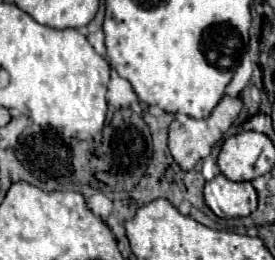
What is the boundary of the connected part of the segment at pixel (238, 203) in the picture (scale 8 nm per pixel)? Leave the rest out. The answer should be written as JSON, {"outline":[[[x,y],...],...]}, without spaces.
{"outline":[[[218,173],[204,187],[206,205],[218,217],[246,217],[256,209],[256,189],[250,181],[230,181]]]}

